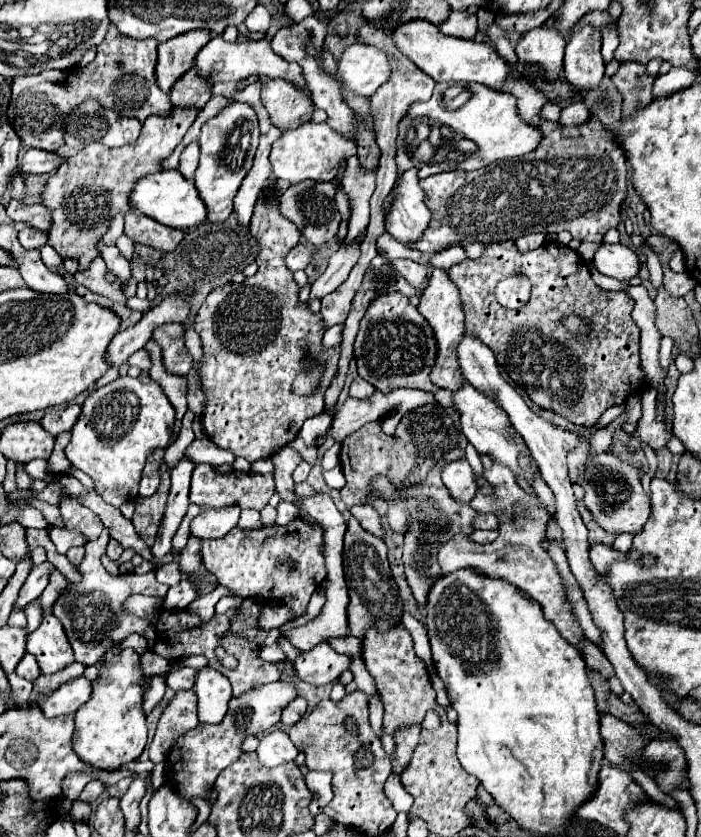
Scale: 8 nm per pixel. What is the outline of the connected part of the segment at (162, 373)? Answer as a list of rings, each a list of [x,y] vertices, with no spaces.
[[[150,339],[144,349],[148,351],[150,355],[150,361],[152,361],[152,367],[150,367],[150,377],[162,387],[162,391],[166,393],[168,401],[172,403],[174,411],[176,411],[176,423],[174,423],[174,431],[172,431],[172,439],[170,443],[176,441],[178,433],[180,433],[180,423],[182,423],[182,417],[186,413],[186,377],[180,377],[180,375],[172,375],[166,371],[164,363],[162,363],[162,351],[160,351],[160,345]]]

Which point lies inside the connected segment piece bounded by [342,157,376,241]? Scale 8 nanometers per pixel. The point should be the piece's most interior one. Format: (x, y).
(358, 184)

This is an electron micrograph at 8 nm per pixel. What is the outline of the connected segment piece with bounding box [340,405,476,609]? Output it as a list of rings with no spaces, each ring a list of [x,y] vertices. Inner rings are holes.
[[[422,405],[414,411],[408,411],[398,423],[394,437],[384,435],[378,423],[368,423],[366,427],[354,431],[342,441],[340,467],[346,477],[346,485],[340,489],[340,495],[346,507],[364,505],[366,499],[374,495],[372,479],[376,475],[388,477],[396,491],[400,491],[400,495],[408,499],[406,511],[410,513],[410,531],[408,543],[404,543],[404,567],[408,585],[412,587],[420,609],[426,605],[434,581],[442,575],[440,565],[436,561],[438,547],[450,541],[456,533],[470,535],[474,531],[472,521],[476,511],[466,503],[450,499],[440,479],[442,467],[454,459],[462,459],[466,445],[468,439],[458,427],[458,413],[454,411],[454,407],[440,405]]]

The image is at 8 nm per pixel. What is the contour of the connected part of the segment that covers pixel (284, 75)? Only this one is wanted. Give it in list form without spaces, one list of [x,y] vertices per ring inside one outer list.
[[[214,37],[208,41],[206,47],[198,53],[198,65],[196,65],[200,77],[204,77],[208,83],[222,83],[222,81],[232,81],[238,83],[240,79],[246,79],[252,73],[270,77],[270,79],[284,79],[292,85],[296,85],[302,91],[308,91],[306,81],[302,77],[302,67],[298,63],[290,63],[276,55],[270,47],[268,41],[236,41],[236,43],[226,43],[222,37]]]

